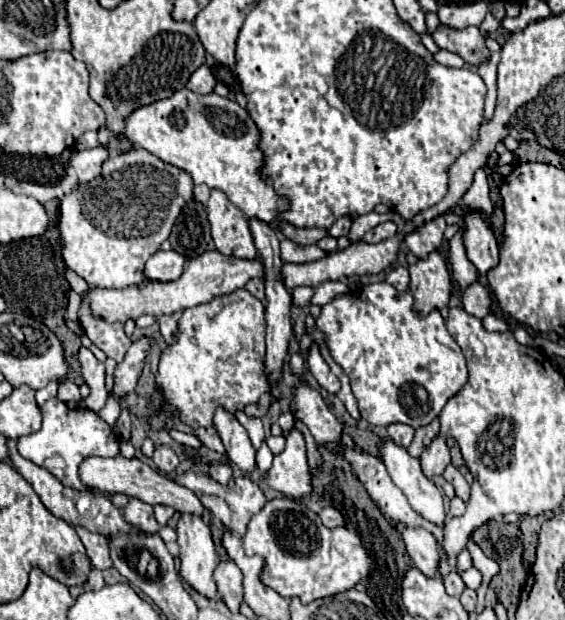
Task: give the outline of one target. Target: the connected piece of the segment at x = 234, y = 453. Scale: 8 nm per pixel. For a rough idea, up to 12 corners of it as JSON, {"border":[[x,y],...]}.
{"border":[[224,407],[214,427],[230,461],[244,473],[256,465],[248,431]]}

